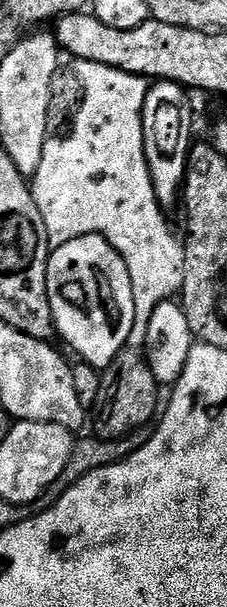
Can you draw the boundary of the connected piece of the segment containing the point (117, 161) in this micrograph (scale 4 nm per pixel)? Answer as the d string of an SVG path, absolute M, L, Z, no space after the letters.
M84 59L78 60L73 70L83 87L83 104L75 118L75 126L69 135L48 138L41 153L41 165L29 186L37 209L41 209L41 221L45 221L47 241L52 248L82 235L100 235L113 245L113 249L117 249L117 253L121 253L133 285L135 320L130 346L139 349L143 347L145 333L149 333L149 317L153 317L153 309L174 300L182 292L185 273L184 240L171 232L163 216L166 215L165 209L157 201L143 152L143 106L149 83L142 75L130 75L115 67L97 65Z

